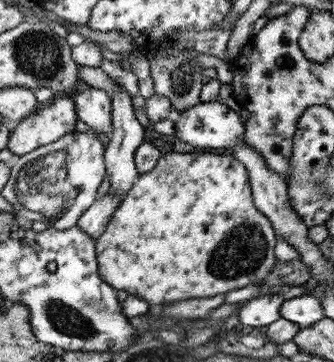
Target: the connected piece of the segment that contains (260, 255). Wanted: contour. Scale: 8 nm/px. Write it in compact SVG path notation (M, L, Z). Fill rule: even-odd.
M198 150L191 153L169 152L160 157L158 164L150 172L145 172L134 180L128 194L119 204L107 227L97 238L95 251L98 274L104 282L107 282L116 290L125 290L129 295L137 296L148 302L153 311L183 300L210 298L225 294L230 290L244 288L244 286L248 287L268 276L268 273L273 270L277 258L275 255L277 240L274 230L270 219L255 207L247 168L239 160L236 160L233 156L216 155Z

